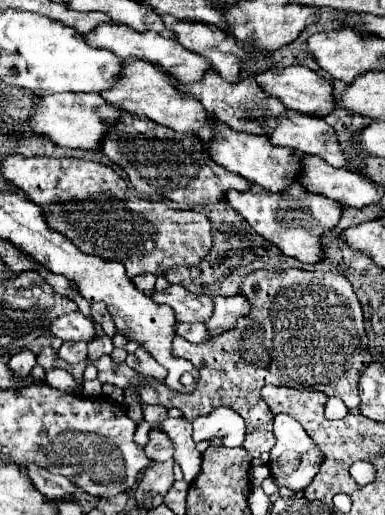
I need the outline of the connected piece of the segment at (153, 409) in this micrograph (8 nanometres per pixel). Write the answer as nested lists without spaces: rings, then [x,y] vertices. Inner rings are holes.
[[[142,404],[144,408],[144,420],[154,424],[154,422],[164,422],[168,418],[168,410],[164,406],[148,406],[148,404]]]

